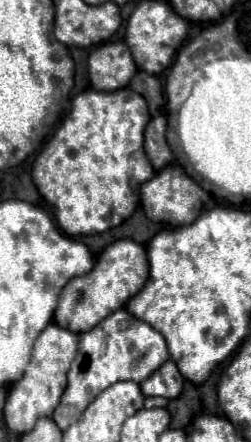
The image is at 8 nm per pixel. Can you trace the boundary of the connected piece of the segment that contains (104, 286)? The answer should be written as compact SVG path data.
M129 238L117 240L103 250L103 254L99 256L91 272L69 280L69 284L63 288L59 298L59 304L55 310L55 322L61 328L67 328L77 334L87 332L95 328L111 312L123 308L127 300L143 288L147 278L149 278L149 268L147 268L145 248Z

